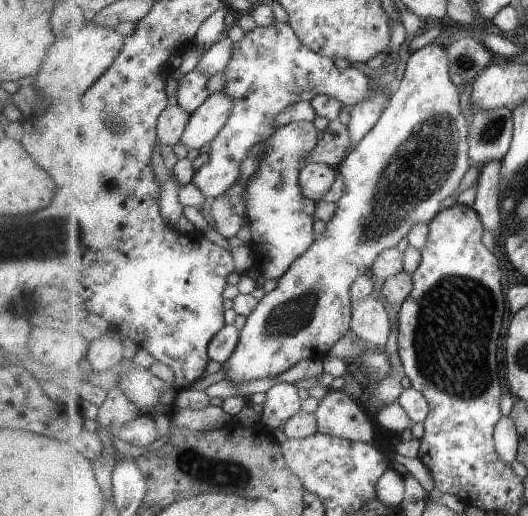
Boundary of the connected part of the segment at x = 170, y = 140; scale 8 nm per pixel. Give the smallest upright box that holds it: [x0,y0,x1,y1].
[158,103,190,146]

